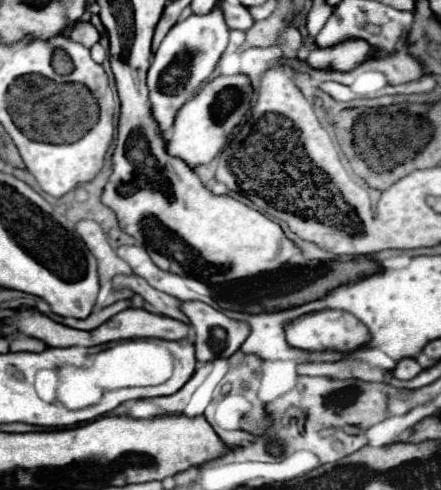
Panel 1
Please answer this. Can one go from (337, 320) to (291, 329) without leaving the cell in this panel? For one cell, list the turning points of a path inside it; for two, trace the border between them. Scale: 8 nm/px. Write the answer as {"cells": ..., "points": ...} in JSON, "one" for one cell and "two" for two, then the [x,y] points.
{"cells":"one","points":[[316,325]]}

